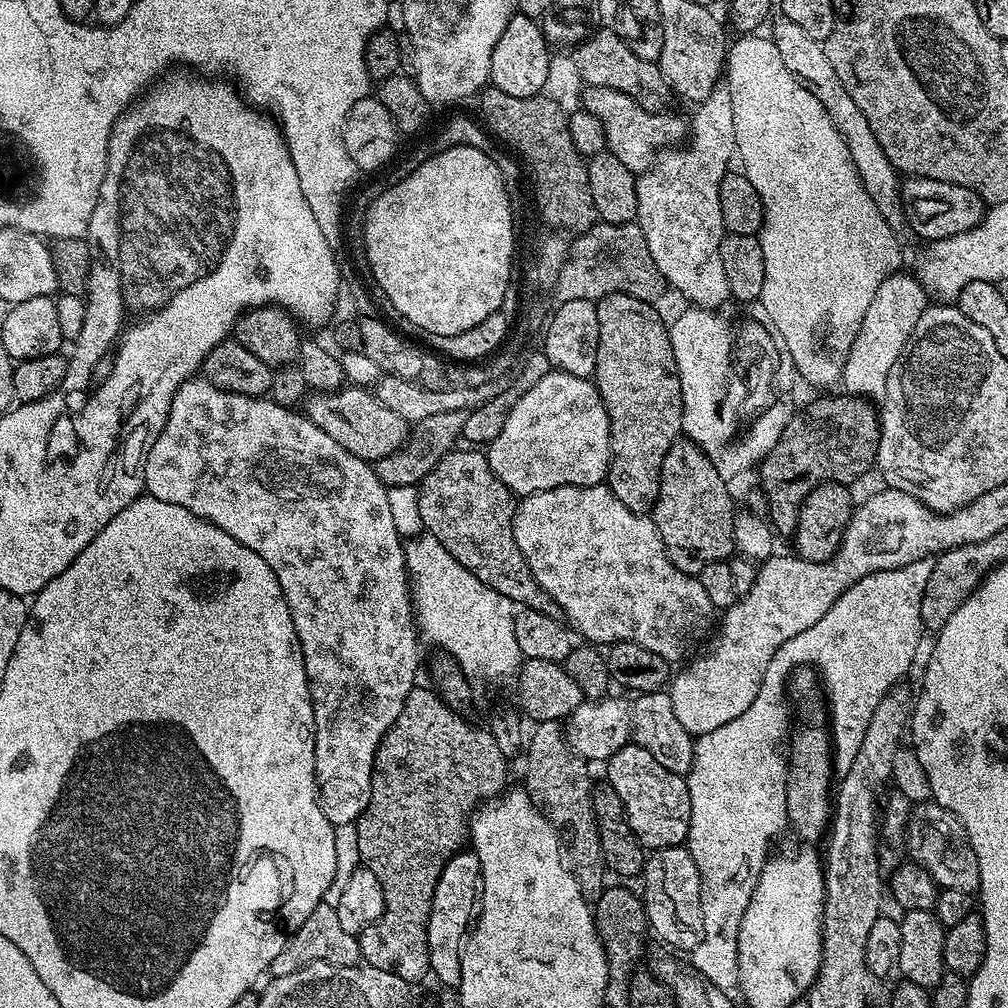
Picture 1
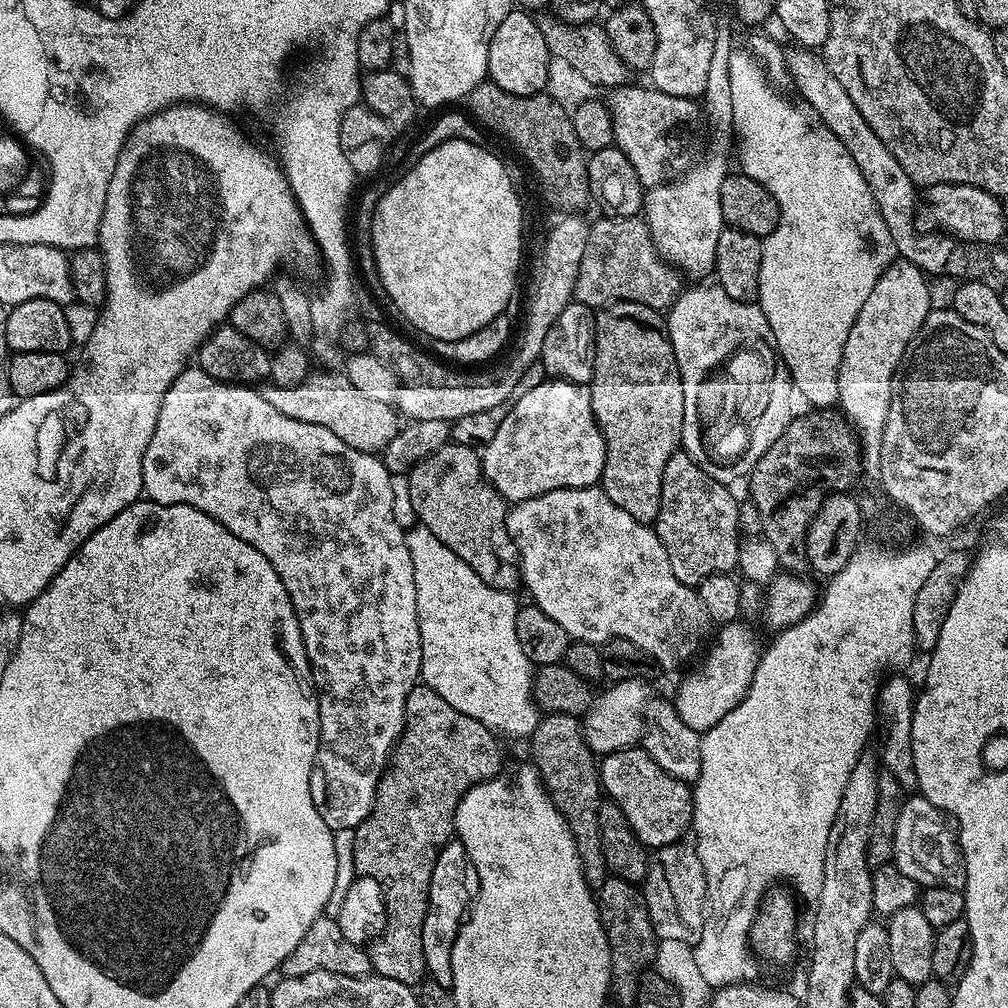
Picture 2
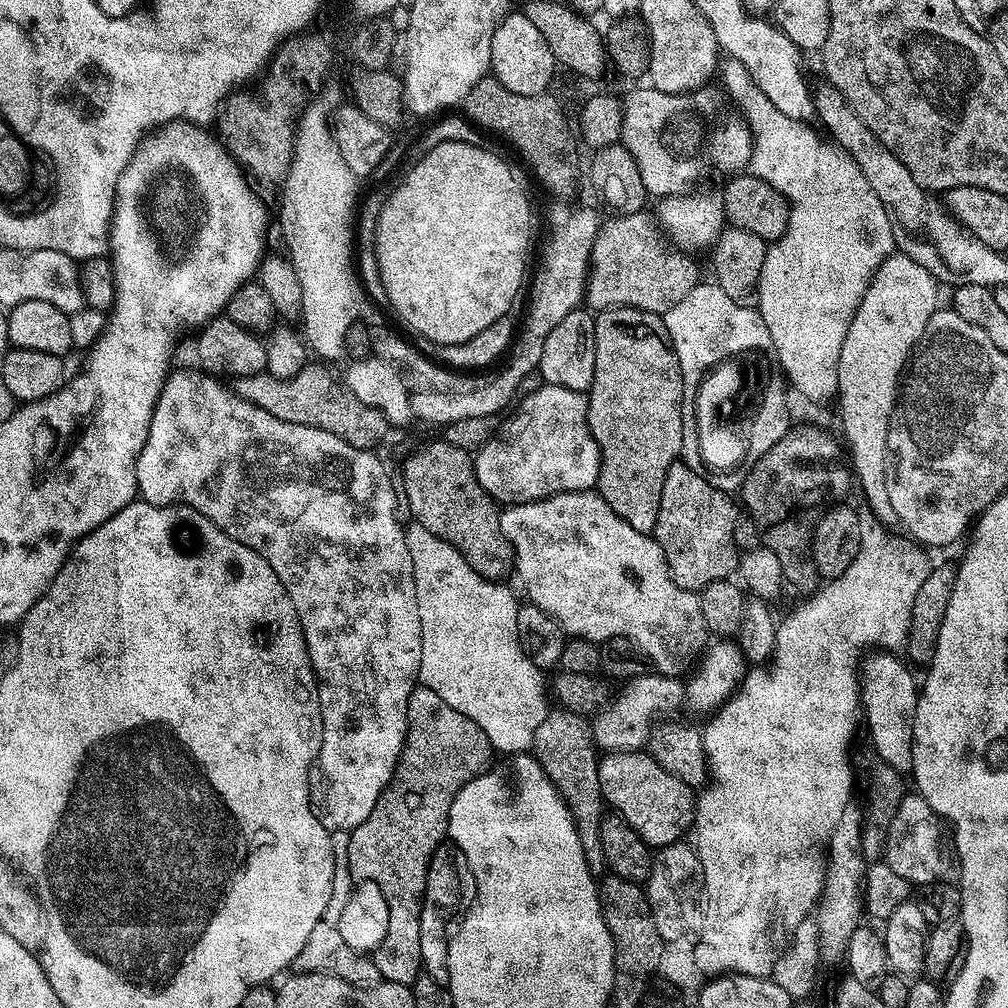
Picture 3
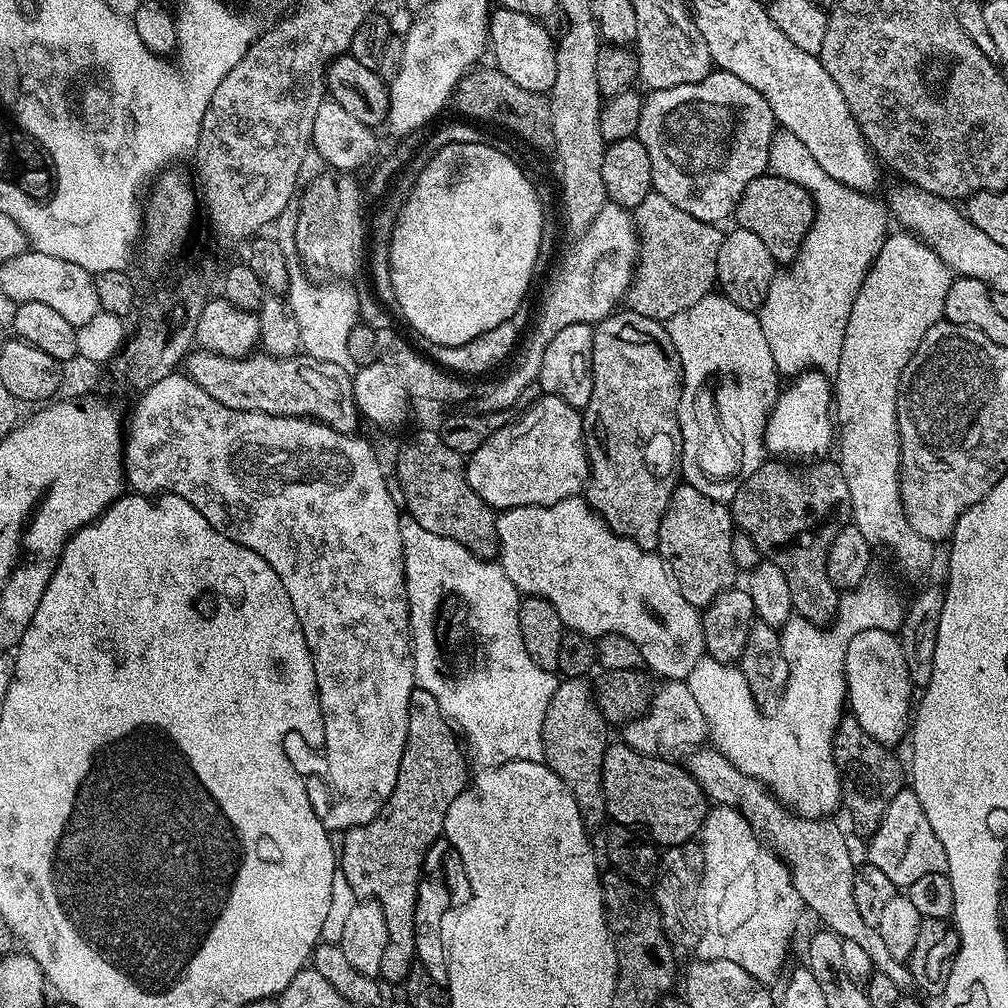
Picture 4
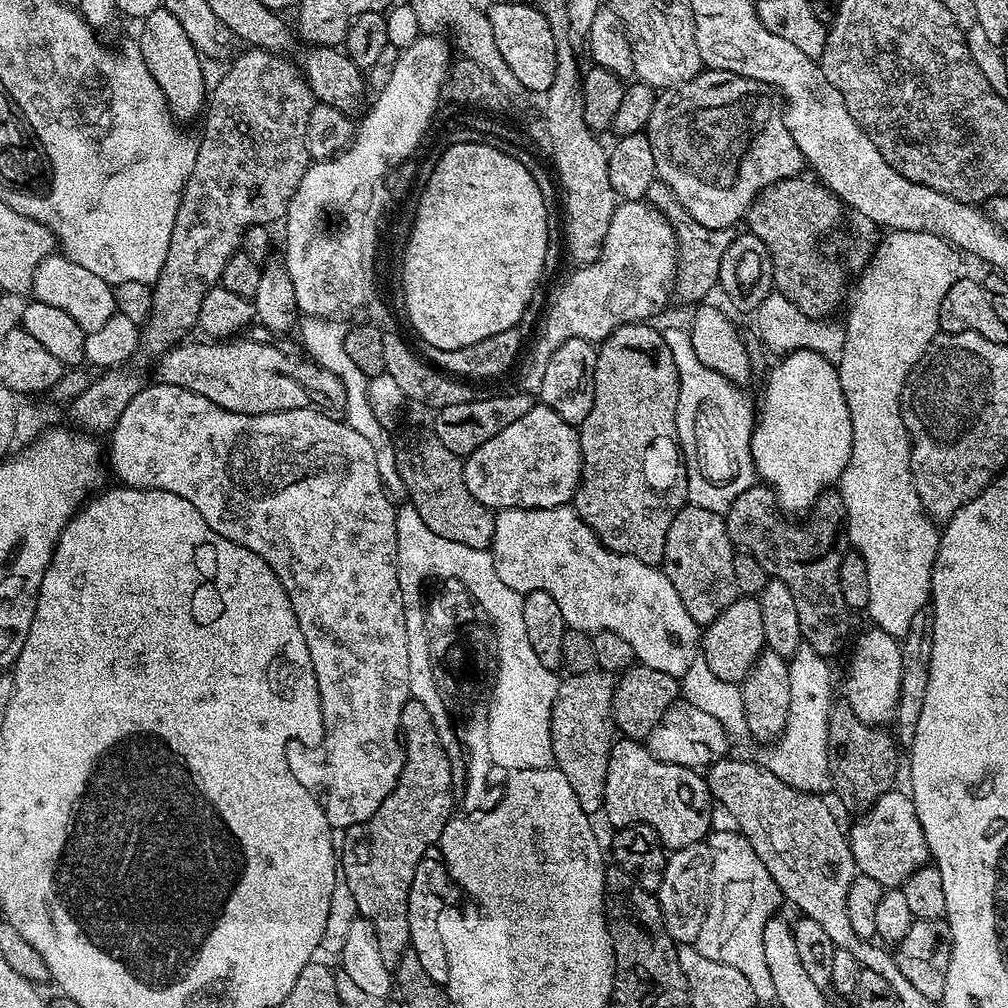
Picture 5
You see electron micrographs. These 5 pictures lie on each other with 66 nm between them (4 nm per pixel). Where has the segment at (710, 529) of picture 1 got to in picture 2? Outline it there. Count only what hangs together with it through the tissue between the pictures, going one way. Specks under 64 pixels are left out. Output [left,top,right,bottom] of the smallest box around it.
[654,450,742,586]

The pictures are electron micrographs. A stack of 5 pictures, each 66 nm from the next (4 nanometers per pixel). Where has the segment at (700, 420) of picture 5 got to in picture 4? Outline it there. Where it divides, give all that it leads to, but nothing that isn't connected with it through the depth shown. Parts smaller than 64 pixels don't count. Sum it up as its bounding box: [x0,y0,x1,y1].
[666,294,782,502]

